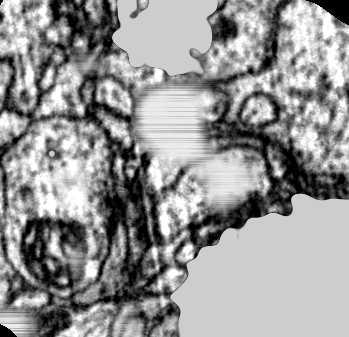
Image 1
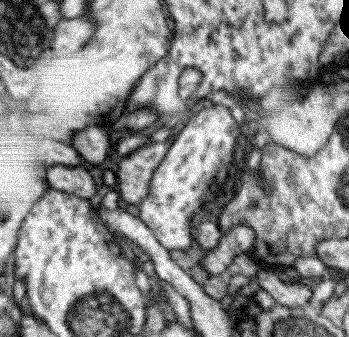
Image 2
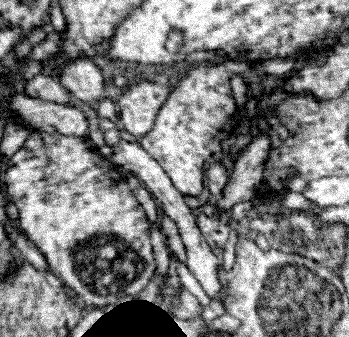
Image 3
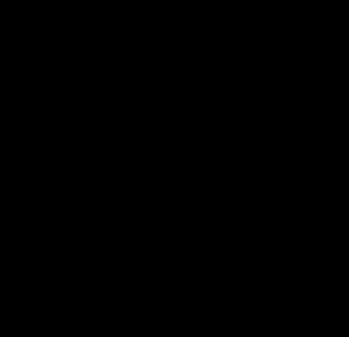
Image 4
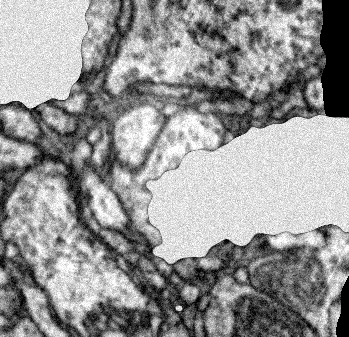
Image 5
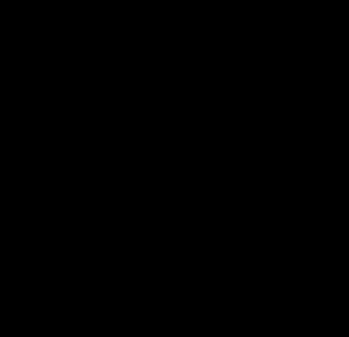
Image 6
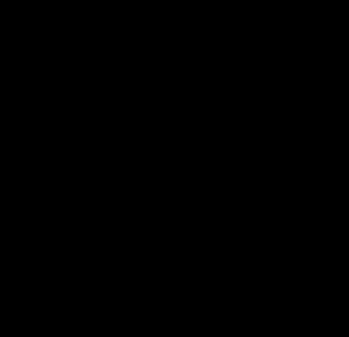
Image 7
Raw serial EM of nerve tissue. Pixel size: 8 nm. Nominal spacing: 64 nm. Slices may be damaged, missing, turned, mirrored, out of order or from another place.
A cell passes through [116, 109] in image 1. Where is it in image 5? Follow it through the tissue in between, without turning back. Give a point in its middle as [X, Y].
[17, 123]

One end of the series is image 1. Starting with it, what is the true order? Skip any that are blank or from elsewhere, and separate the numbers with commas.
1, 2, 3, 5

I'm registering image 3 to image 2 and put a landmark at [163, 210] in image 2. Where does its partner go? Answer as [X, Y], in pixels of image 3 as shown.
[172, 150]

